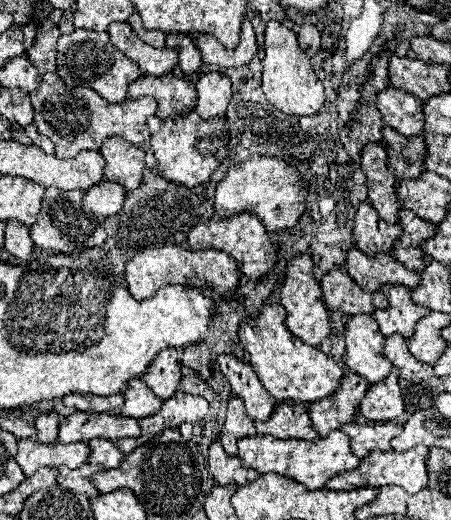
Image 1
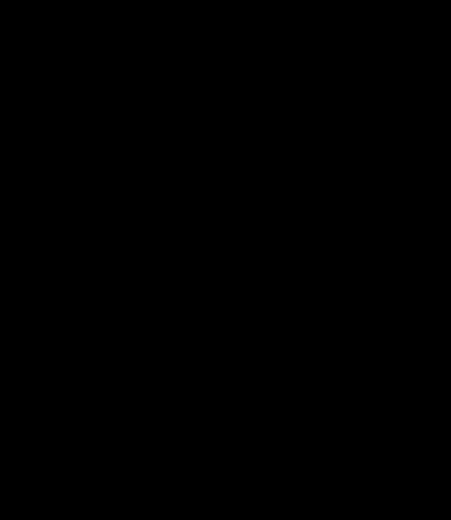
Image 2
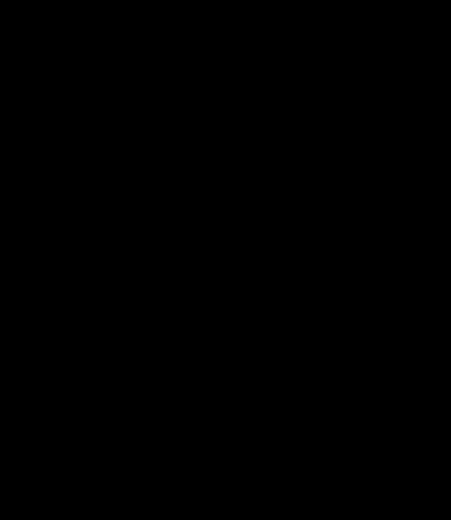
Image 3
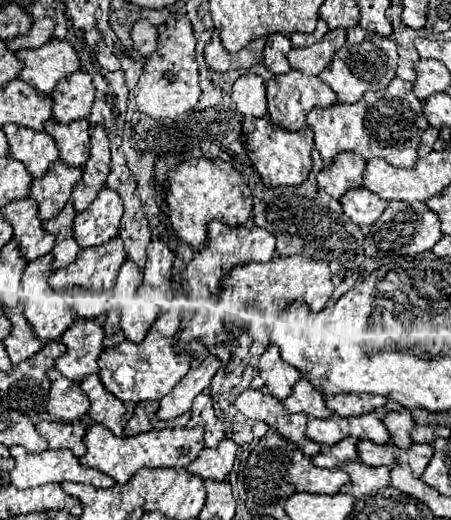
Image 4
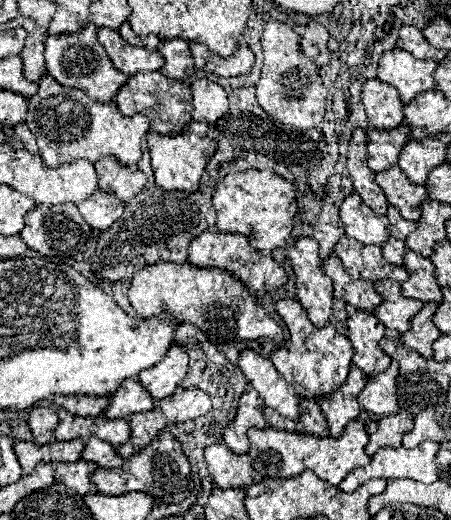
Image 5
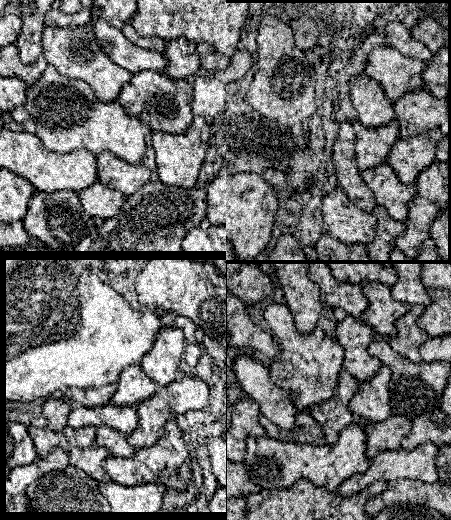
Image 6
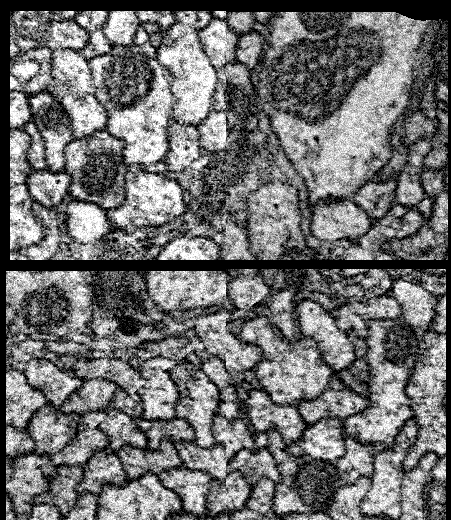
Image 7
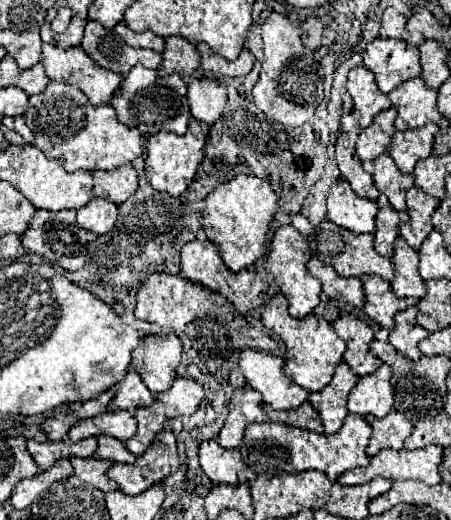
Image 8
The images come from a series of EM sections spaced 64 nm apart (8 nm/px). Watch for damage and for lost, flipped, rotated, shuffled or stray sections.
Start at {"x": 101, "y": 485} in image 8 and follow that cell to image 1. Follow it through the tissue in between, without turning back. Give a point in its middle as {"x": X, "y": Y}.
{"x": 72, "y": 480}

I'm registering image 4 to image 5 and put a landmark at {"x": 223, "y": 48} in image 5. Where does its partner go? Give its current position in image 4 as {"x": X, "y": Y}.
{"x": 234, "y": 44}

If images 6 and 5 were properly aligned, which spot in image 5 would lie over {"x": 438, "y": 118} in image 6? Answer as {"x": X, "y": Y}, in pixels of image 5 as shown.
{"x": 445, "y": 117}

